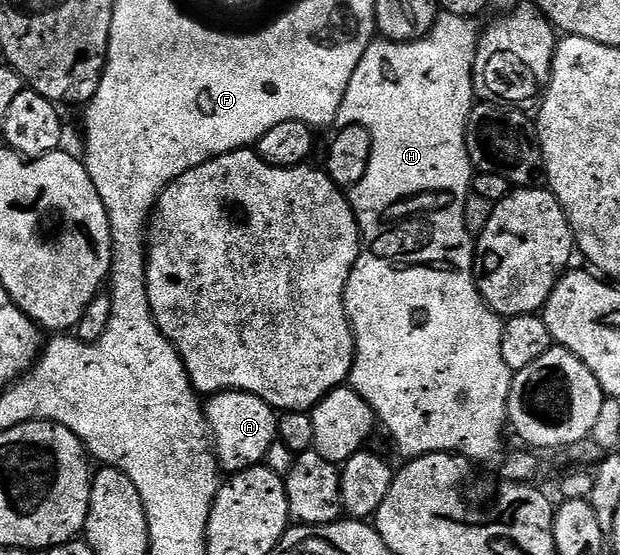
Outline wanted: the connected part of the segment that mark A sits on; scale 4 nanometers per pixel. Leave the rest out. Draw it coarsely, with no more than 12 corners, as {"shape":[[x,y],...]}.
{"shape":[[248,392],[206,401],[224,473],[266,461],[279,416]]}

